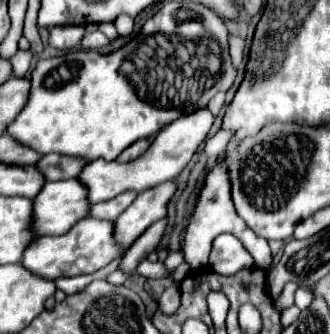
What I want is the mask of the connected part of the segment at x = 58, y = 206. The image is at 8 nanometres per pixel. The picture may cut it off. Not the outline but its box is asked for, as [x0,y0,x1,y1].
[33,179,91,235]

